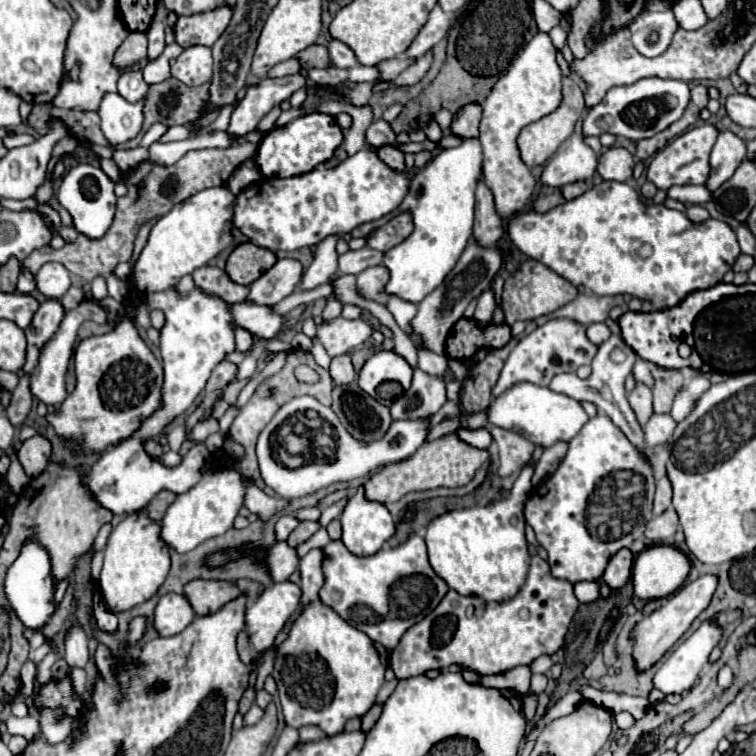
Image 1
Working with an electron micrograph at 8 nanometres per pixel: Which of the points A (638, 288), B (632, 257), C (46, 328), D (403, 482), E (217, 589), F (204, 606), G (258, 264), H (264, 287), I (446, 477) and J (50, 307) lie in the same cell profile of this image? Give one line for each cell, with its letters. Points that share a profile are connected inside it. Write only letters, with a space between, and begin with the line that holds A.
A B
C J
D I
E F
G
H

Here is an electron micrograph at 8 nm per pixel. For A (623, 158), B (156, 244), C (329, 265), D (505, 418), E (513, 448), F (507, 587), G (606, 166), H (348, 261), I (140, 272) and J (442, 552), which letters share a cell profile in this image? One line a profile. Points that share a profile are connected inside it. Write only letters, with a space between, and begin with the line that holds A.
A G
B I
C
D
E
F J
H

